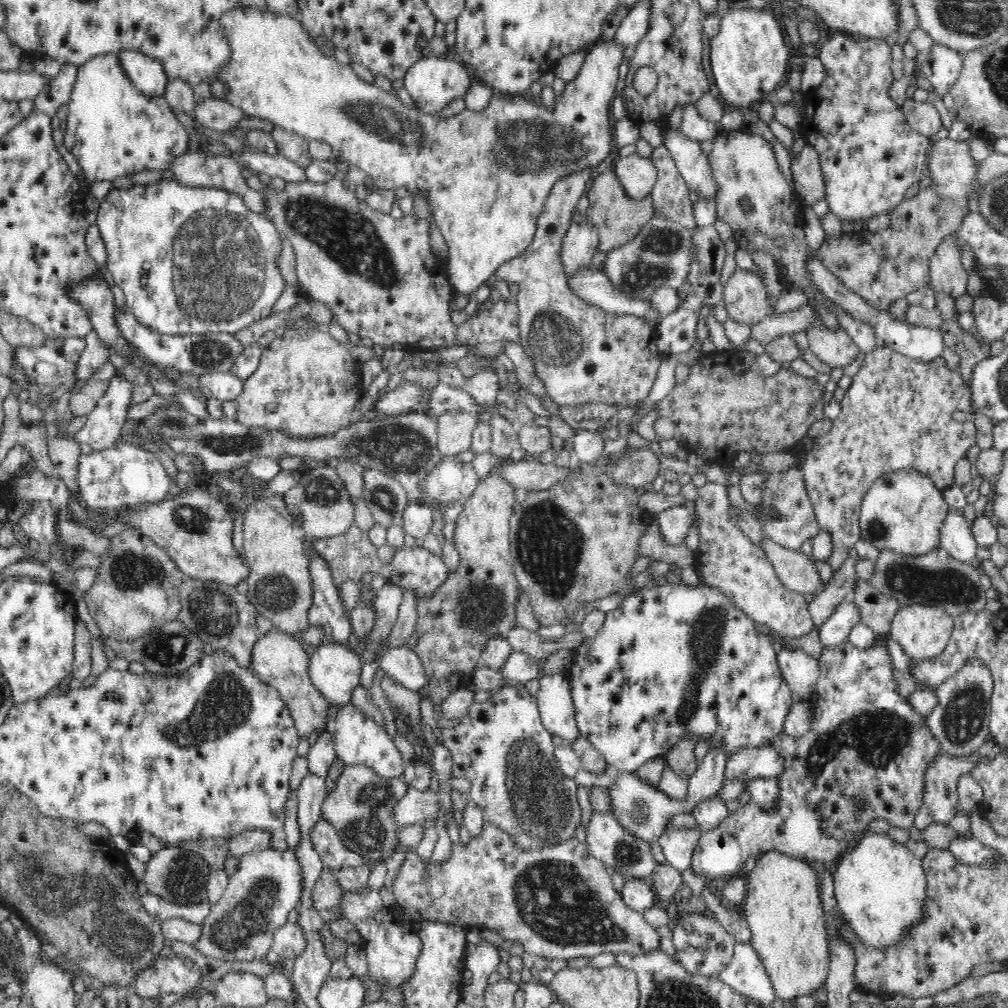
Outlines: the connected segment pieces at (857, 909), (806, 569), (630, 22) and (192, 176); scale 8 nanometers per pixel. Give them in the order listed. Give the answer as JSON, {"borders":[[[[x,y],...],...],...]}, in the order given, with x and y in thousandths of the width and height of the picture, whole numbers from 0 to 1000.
{"borders":[[[[863,827],[824,860],[830,899],[861,938],[881,938],[913,905],[917,895],[917,864],[913,851],[882,827]]],[[[758,530],[750,539],[766,559],[771,573],[778,581],[790,587],[813,589],[816,580],[810,563],[800,551],[790,546],[776,544]]],[[[636,1],[625,6],[624,14],[618,19],[610,34],[610,39],[619,45],[619,49],[623,50],[623,56],[626,58],[643,34],[647,10],[649,9],[646,1]]],[[[200,151],[197,152],[183,152],[179,155],[175,155],[169,163],[167,168],[171,169],[174,177],[181,183],[192,183],[192,184],[221,184],[223,187],[229,188],[230,190],[236,190],[241,195],[246,206],[249,206],[252,210],[264,213],[267,209],[267,198],[263,191],[254,189],[252,187],[248,187],[245,176],[242,175],[238,165],[230,156],[222,156],[219,154],[203,155]]]]}

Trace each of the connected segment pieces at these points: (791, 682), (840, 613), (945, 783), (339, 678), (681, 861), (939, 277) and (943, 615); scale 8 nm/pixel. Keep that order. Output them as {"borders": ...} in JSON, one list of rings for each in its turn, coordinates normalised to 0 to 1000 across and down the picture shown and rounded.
{"borders":[[[[794,642],[771,643],[768,648],[774,669],[785,687],[792,687],[795,695],[806,695],[813,671],[813,655],[802,650]]],[[[837,598],[829,603],[829,608],[825,609],[812,626],[815,645],[828,644],[841,636],[843,624],[851,616],[853,611],[847,598]]],[[[964,746],[951,753],[938,749],[923,750],[917,758],[915,768],[915,798],[923,804],[927,815],[942,815],[946,812],[950,798],[949,776],[952,770],[961,766],[974,754],[974,747]]],[[[320,637],[308,642],[306,673],[325,696],[343,699],[358,667],[352,642]]],[[[692,817],[689,821],[661,821],[653,834],[662,855],[677,864],[683,863],[687,845],[697,824]]],[[[938,234],[922,258],[921,282],[927,294],[937,292],[946,298],[959,291],[958,281],[959,271],[952,261],[950,249],[944,237]]],[[[913,598],[893,600],[884,617],[883,631],[896,642],[902,652],[927,651],[940,637],[945,625],[945,615],[942,608],[931,601]]]]}

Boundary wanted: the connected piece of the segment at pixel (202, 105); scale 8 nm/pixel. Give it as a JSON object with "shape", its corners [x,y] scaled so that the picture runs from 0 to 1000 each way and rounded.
{"shape":[[[212,96],[199,98],[190,103],[190,113],[204,127],[224,130],[242,117],[230,104]]]}

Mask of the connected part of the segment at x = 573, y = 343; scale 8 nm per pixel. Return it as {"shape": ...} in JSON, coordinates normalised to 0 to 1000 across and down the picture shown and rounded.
{"shape":[[[581,163],[577,167],[565,169],[560,175],[552,177],[540,194],[538,206],[531,217],[531,228],[526,242],[520,250],[514,252],[507,260],[500,262],[492,271],[494,277],[502,277],[504,280],[513,280],[515,290],[513,303],[515,306],[515,320],[517,327],[517,343],[522,352],[529,357],[533,364],[533,372],[540,378],[545,392],[556,403],[577,403],[579,401],[601,401],[609,405],[629,405],[637,397],[643,396],[645,385],[653,373],[653,365],[662,354],[656,350],[649,336],[649,327],[637,318],[623,313],[609,313],[604,320],[597,322],[595,313],[591,313],[591,308],[583,305],[578,297],[563,285],[562,275],[556,259],[556,236],[560,234],[560,228],[565,224],[569,205],[575,196],[575,192],[581,188],[581,181],[585,179],[585,173],[589,164]]]}

